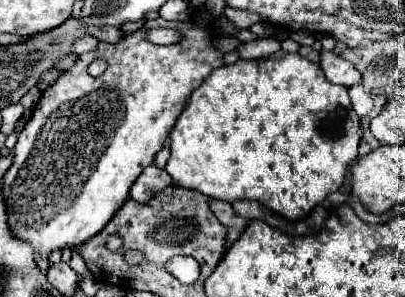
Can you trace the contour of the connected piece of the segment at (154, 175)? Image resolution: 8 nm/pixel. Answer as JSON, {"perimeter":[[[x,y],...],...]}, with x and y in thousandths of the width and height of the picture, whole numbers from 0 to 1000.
{"perimeter":[[[373,549],[368,562],[353,569],[353,582],[343,589],[343,603],[333,609],[333,623],[319,643],[319,663],[338,684],[368,684],[393,643],[402,643],[407,630],[422,623],[422,596],[412,589],[407,569],[393,569],[383,549]]]}

